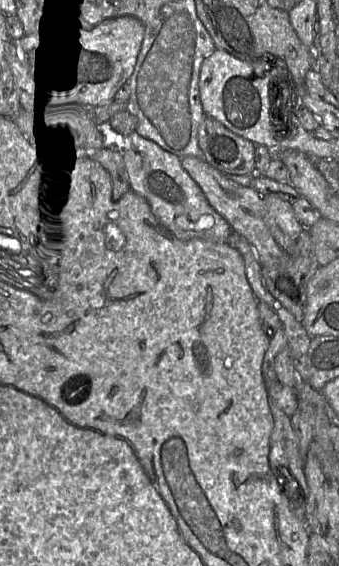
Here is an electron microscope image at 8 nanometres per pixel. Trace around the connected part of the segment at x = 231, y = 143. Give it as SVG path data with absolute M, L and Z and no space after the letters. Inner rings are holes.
M205 116L198 129L198 143L204 153L204 159L224 174L256 174L256 145L250 140L233 133L216 119Z

